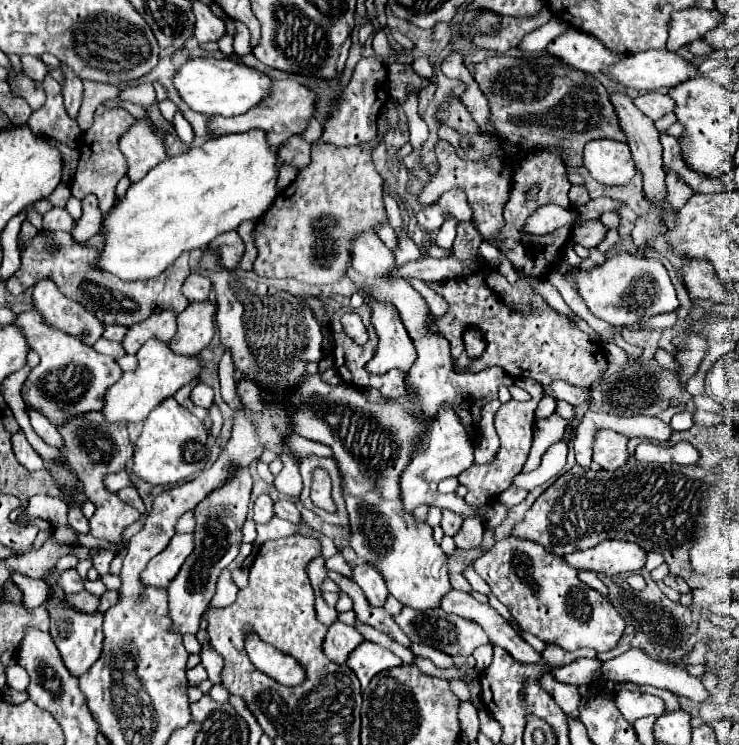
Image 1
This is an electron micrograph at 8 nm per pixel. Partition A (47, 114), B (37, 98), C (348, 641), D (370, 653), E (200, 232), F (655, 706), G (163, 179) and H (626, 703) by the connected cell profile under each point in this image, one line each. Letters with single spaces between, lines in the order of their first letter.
A
B
C
D
E G
F H

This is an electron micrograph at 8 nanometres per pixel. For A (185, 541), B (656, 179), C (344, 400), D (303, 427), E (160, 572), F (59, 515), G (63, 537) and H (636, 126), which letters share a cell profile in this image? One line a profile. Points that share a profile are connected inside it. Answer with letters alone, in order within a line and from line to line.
A E
B H
C D
F
G

